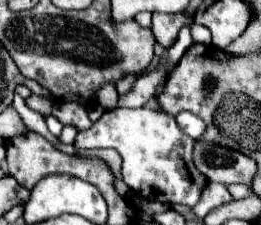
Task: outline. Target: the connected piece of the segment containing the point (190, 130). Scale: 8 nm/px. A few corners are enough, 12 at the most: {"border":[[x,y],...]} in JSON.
{"border":[[180,112],[176,122],[186,136],[198,140],[204,122],[190,112]]}

